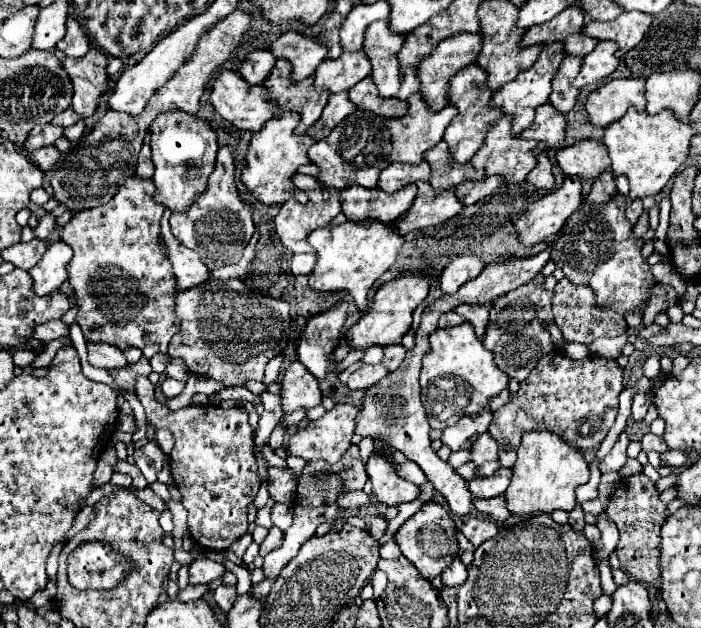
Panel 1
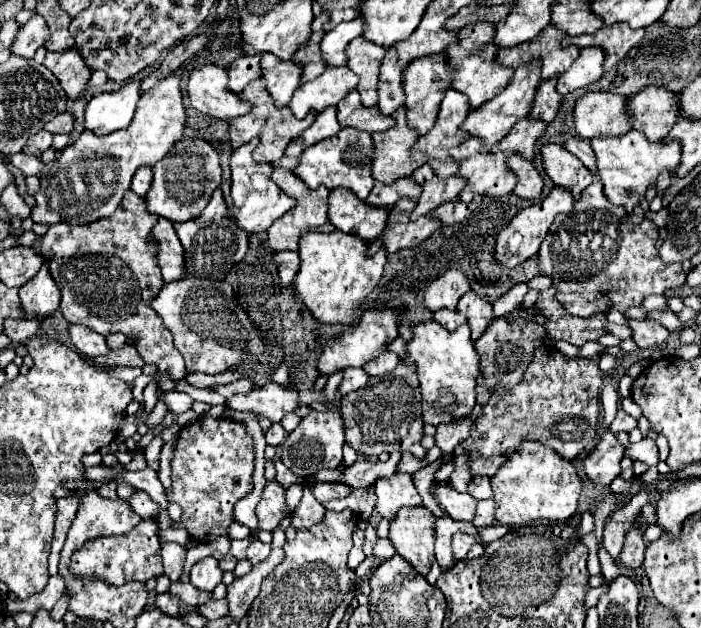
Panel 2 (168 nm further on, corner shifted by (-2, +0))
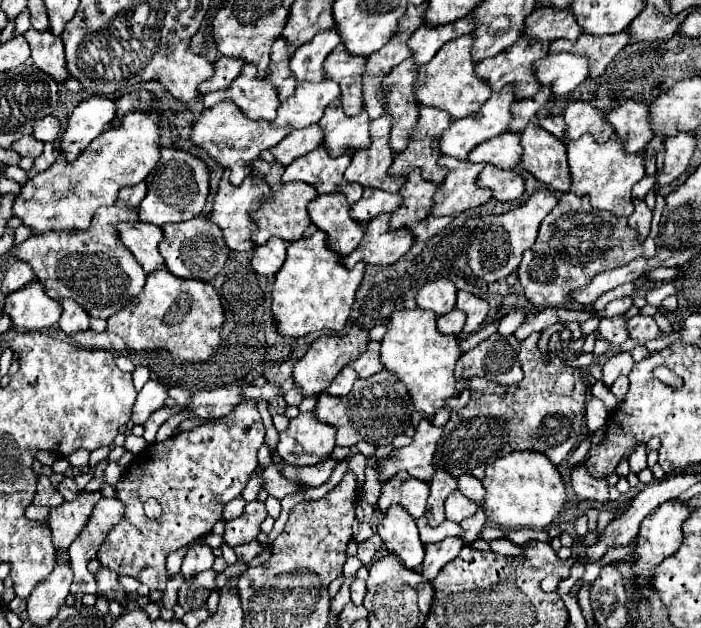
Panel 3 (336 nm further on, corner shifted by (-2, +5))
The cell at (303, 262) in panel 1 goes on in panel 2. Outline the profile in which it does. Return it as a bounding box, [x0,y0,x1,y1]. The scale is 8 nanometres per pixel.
[274,251,300,287]

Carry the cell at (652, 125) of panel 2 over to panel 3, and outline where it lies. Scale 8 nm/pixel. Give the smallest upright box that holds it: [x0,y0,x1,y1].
[606,100,654,152]

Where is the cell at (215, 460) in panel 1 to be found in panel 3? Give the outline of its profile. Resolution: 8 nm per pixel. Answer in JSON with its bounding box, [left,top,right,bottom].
[98,400,262,590]

